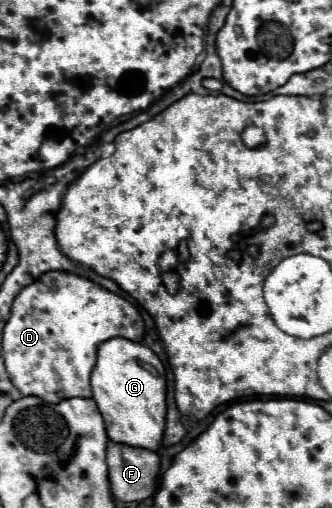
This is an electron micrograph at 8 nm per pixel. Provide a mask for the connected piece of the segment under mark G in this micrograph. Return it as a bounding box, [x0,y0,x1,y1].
[92,337,166,451]

